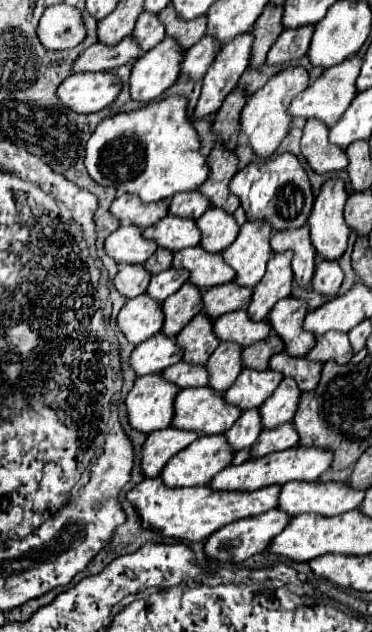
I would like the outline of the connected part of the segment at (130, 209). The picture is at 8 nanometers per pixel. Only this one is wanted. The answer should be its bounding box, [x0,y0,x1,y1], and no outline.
[110,194,168,228]

